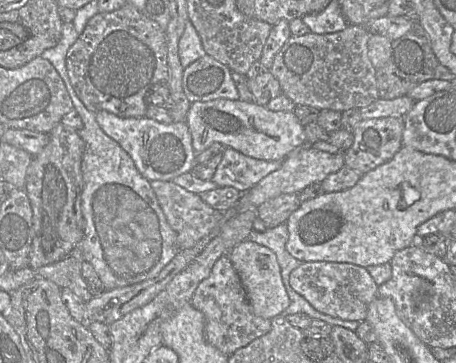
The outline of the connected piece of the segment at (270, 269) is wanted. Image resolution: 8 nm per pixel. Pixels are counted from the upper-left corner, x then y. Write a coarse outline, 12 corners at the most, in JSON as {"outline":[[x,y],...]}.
{"outline":[[243,240],[228,253],[255,315],[290,299],[275,253]]}

